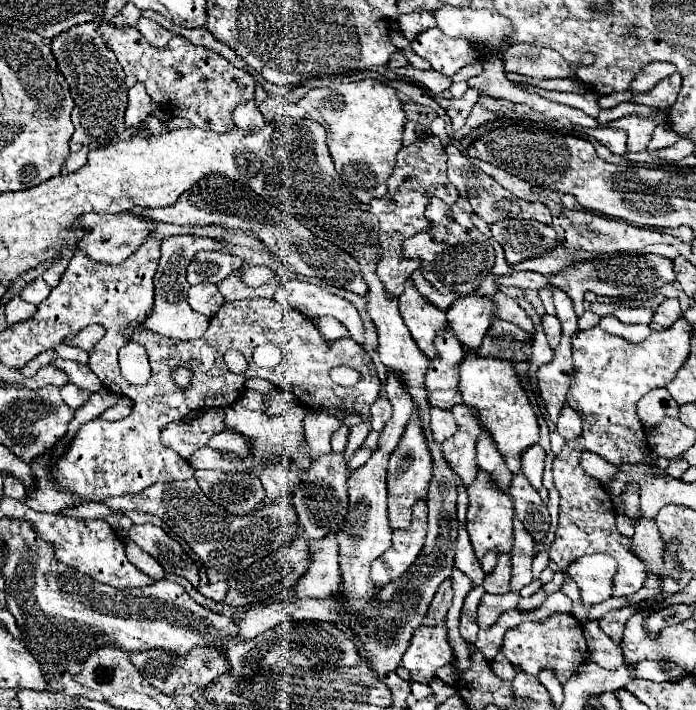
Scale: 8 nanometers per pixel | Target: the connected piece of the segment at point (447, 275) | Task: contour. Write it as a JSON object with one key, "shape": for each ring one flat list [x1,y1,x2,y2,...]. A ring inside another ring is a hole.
{"shape":[[431,198,425,208,425,218,429,220,429,228,419,232,417,236,409,238,403,244,401,258,417,258,421,260,421,274,423,278,437,288,441,294,469,294,477,290,479,282,491,272,495,262,495,250,489,244,489,238,479,232,469,216,471,204,465,198,457,198,455,204,445,204,439,198]]}

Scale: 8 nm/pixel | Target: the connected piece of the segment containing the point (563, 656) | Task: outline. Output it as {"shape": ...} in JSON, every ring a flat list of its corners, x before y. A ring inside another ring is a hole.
{"shape":[[551,614,541,622,521,622,505,634,501,652,511,664,521,666,523,672,537,676,541,668,553,668,561,682,567,680,565,672,575,672,577,666,588,658,587,645,581,629,581,622,573,614],[569,624,576,625,570,626]]}

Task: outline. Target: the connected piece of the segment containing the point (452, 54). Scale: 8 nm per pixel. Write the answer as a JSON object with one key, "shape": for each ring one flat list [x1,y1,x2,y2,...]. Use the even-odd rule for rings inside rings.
{"shape":[[437,28,419,34,411,46,415,54,431,62,433,70,445,76,453,76,465,64,481,58,481,52,475,46,469,46,469,42,461,42,461,38,445,38]]}

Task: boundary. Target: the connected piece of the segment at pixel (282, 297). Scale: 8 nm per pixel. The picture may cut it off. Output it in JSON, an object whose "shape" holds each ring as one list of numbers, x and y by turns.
{"shape":[[289,280,281,284,281,288,275,294,275,300,279,304,299,310,309,318,321,318,321,316,337,318,349,330,351,338,357,344,363,344,363,334,365,334,363,322,357,310,353,308,353,304,349,304,347,300,301,280]]}

